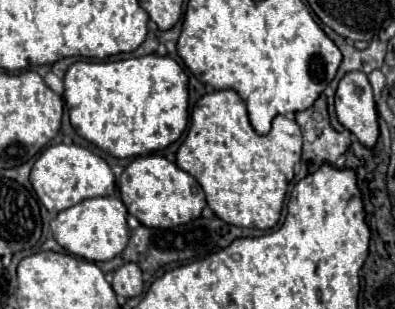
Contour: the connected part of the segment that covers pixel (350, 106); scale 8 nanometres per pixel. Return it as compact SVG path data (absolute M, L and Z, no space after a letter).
M348 72L338 82L334 98L336 118L364 146L374 146L378 138L378 112L370 82L364 72Z

